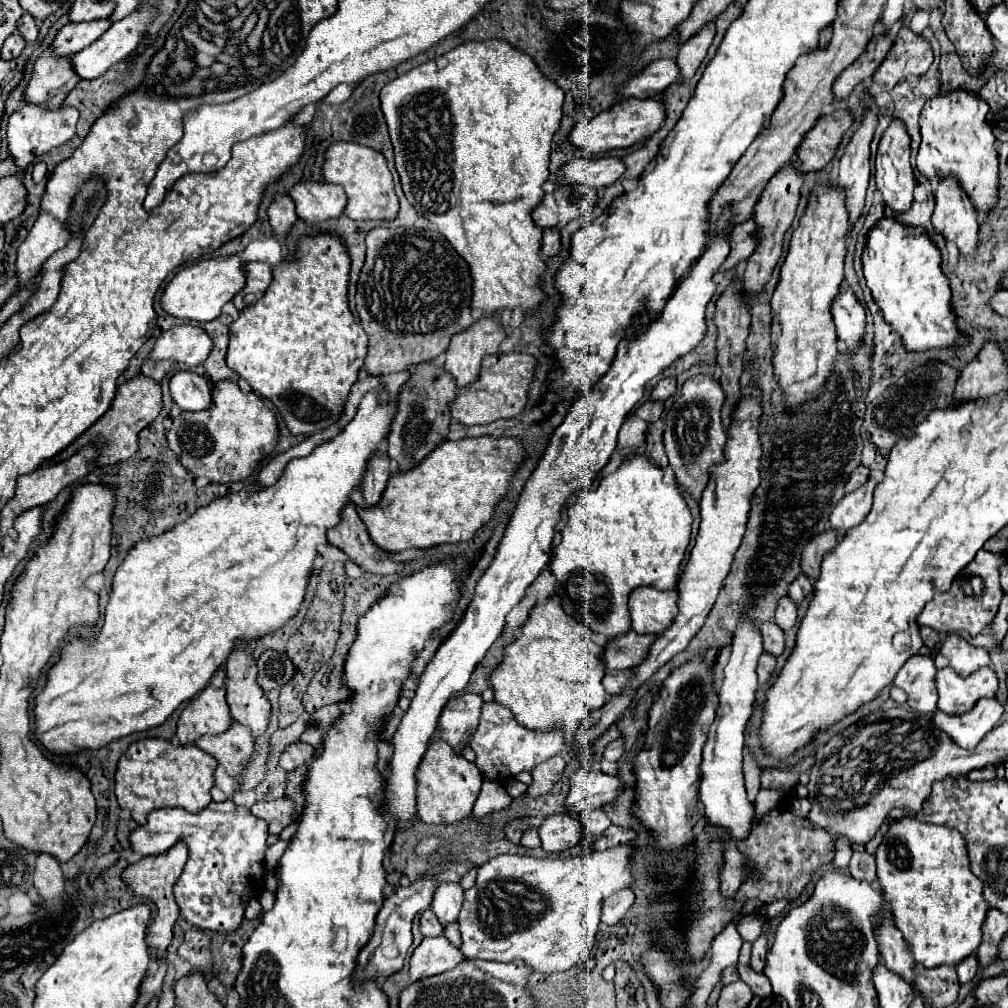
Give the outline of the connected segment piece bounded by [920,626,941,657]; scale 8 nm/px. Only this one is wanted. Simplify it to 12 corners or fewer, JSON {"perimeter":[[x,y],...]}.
{"perimeter":[[927,626],[920,627],[926,645],[930,642],[930,656],[935,657],[935,646],[940,634]]}

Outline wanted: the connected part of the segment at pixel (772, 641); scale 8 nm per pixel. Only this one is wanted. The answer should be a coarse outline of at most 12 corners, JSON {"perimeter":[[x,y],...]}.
{"perimeter":[[774,621],[760,625],[764,651],[778,657],[784,633]]}

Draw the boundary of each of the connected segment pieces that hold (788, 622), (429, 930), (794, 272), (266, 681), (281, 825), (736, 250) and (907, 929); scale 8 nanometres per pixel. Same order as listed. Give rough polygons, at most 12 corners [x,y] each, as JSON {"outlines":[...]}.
{"outlines":[[[782,597],[776,623],[788,631],[796,623],[796,605]],[[428,909],[420,915],[422,935],[436,937],[444,927]],[[816,185],[772,297],[786,405],[822,393],[864,339],[844,281],[848,209]],[[266,649],[258,657],[264,691],[292,679],[294,665],[286,653]],[[286,797],[258,801],[252,815],[268,823],[278,835],[290,825],[294,803]],[[754,219],[734,227],[730,235],[730,257],[722,271],[736,267],[754,253]],[[900,817],[876,849],[924,967],[978,949],[988,905],[956,829]]]}

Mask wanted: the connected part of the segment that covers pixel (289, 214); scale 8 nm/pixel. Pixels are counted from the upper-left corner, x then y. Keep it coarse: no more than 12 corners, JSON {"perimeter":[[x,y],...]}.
{"perimeter":[[276,195],[266,213],[274,233],[286,235],[296,221],[290,195]]}

